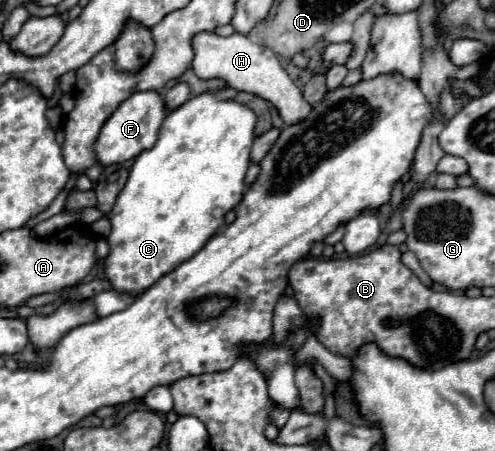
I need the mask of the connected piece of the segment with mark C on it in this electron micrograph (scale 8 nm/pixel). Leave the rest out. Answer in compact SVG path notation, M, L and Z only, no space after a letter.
M207 92L187 100L177 110L169 112L155 146L141 152L129 172L129 180L113 210L109 212L111 232L105 238L109 254L105 258L105 278L117 294L143 294L163 274L171 272L177 264L191 258L203 244L225 224L225 214L241 202L243 180L249 168L249 150L253 142L255 114L235 100L221 100L217 94Z

